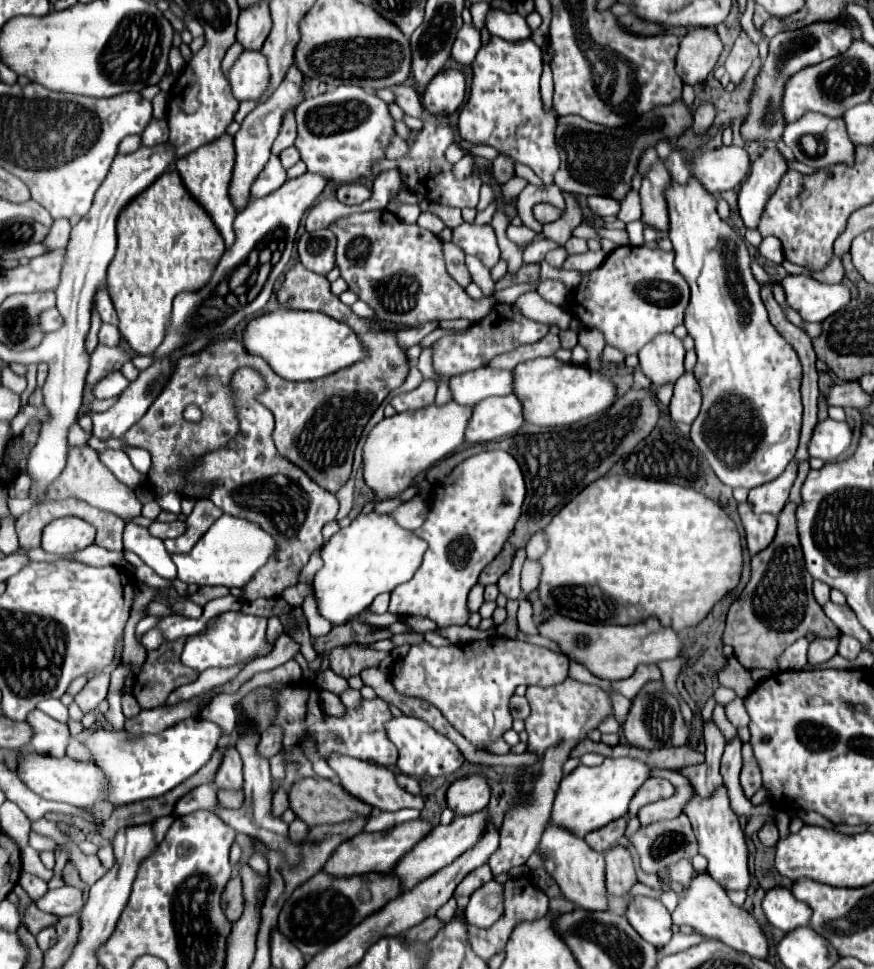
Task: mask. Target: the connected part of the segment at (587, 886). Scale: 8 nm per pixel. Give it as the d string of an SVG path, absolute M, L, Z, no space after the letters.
M550 825L544 829L538 851L544 855L544 867L558 883L562 895L586 911L608 911L608 891L604 883L604 855L590 849L584 839L574 837L562 827Z

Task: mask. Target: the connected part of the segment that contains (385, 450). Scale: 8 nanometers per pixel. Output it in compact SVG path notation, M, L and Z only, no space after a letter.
M450 401L444 407L430 405L426 409L396 413L390 419L382 419L368 433L362 455L364 481L374 491L376 499L386 501L400 495L414 483L420 473L428 471L444 457L452 455L464 443L464 431L470 415L472 407L456 405Z

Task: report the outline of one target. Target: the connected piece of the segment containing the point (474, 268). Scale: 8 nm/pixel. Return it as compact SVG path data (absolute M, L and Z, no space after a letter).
M472 255L466 257L466 267L472 273L472 281L482 289L482 293L486 297L494 295L494 281L490 277L490 269L484 269L484 265L480 265L480 261L476 261L476 257Z

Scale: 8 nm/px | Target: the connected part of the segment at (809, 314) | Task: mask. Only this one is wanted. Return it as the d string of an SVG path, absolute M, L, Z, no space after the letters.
M788 275L780 285L786 303L798 311L804 321L824 321L850 301L850 291L842 283L828 285L806 275Z

